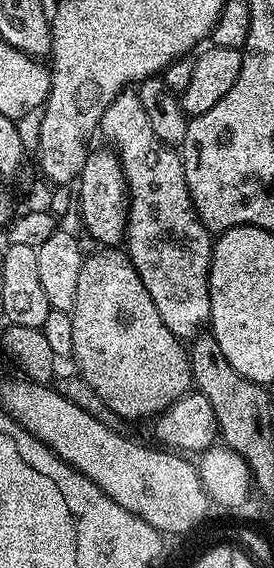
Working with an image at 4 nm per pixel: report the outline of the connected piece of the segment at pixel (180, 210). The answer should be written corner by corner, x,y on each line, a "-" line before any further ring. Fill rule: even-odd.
135,90
121,91
117,98
113,98
100,118
98,131
101,134
103,132
109,143
115,144
113,152
118,157
123,180
127,183
127,257
133,262
141,282
145,282
145,290
149,290
149,298
153,298
153,306
157,306
157,314
161,314
161,322
169,326
169,330
178,340
194,341
208,327
211,318
209,270
213,236
207,231
193,206
193,198
185,182
182,155
161,142
157,134
153,134
153,126
149,126
149,118
145,110
141,110
141,98

